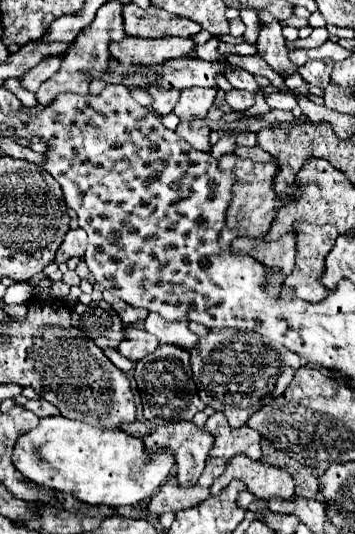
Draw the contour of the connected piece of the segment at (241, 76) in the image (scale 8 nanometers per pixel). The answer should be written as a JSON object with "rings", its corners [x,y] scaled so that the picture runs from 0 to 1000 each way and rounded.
{"rings":[[[673,127],[673,133],[639,135],[634,144],[662,167],[690,167],[707,174],[746,178],[735,161],[718,152],[715,142],[682,127]]]}

